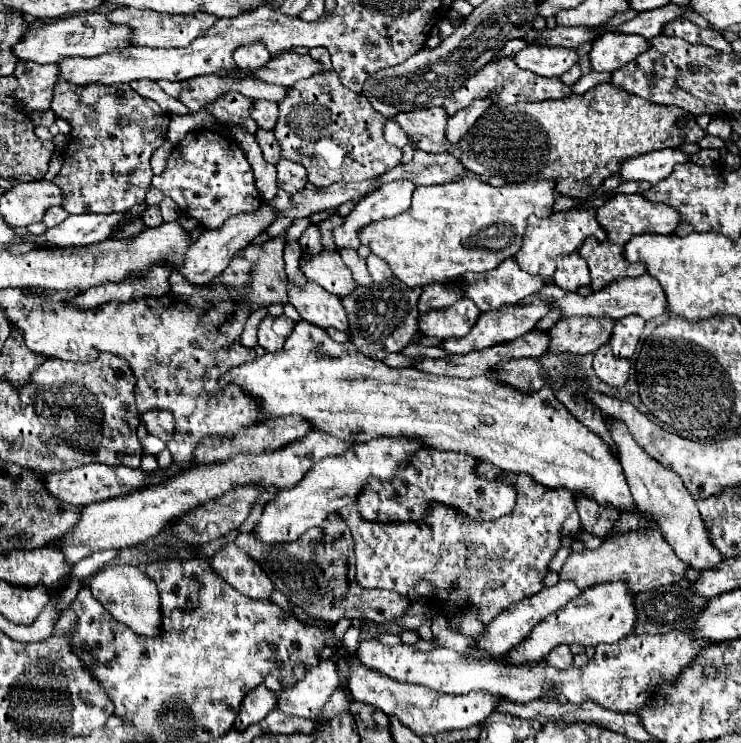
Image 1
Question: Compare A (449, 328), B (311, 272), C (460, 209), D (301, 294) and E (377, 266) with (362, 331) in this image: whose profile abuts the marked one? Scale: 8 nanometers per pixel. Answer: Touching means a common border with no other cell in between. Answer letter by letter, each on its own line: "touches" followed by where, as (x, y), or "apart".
A: touches (418, 322)
B: touches (350, 293)
C: touches (405, 284)
D: touches (346, 316)
E: touches (383, 281)

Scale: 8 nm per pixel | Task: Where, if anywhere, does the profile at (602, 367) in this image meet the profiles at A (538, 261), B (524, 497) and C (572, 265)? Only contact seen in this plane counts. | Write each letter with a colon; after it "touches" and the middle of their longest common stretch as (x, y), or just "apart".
A: apart
B: apart
C: apart

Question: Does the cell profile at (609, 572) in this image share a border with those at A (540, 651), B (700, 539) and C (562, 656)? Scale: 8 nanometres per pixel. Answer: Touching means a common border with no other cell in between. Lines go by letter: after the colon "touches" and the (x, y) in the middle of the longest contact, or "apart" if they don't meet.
A: touches (612, 581)
B: touches (671, 547)
C: apart

